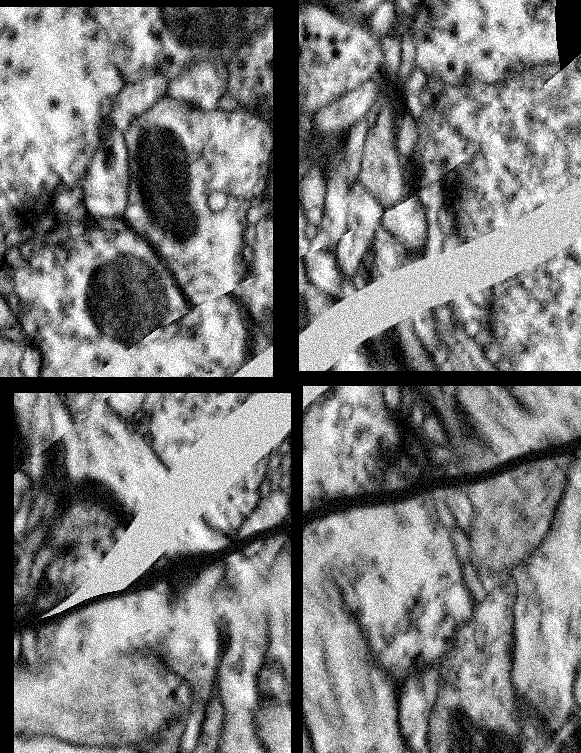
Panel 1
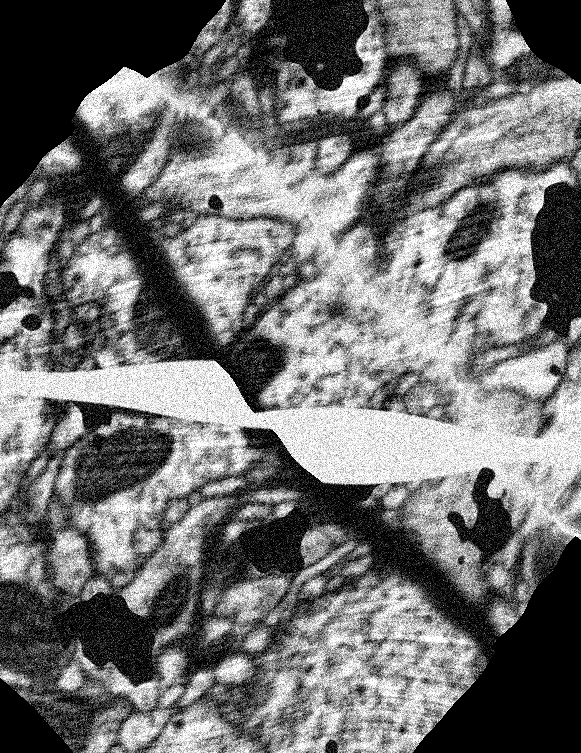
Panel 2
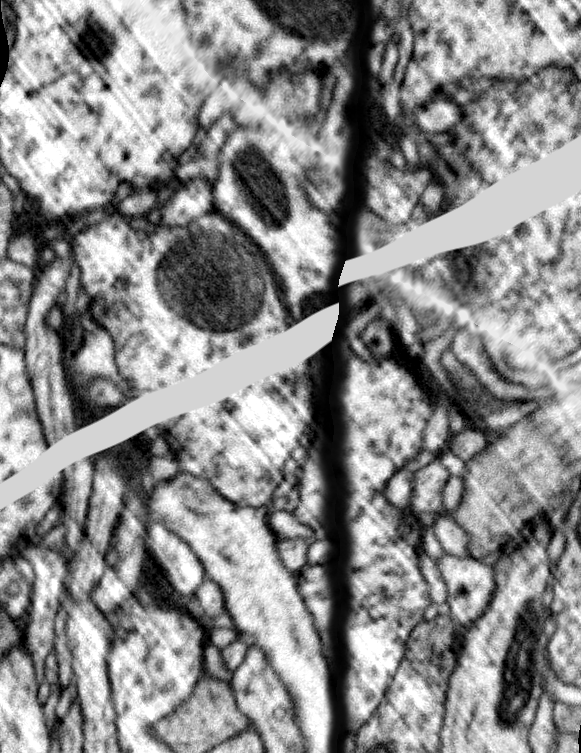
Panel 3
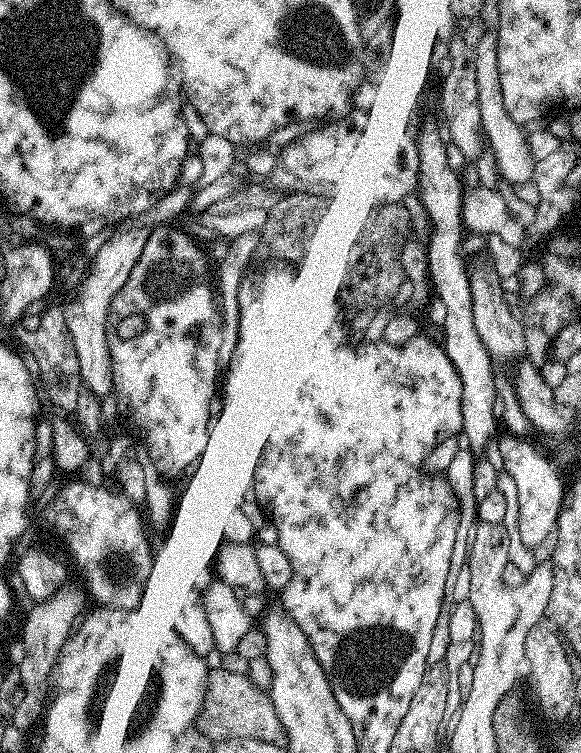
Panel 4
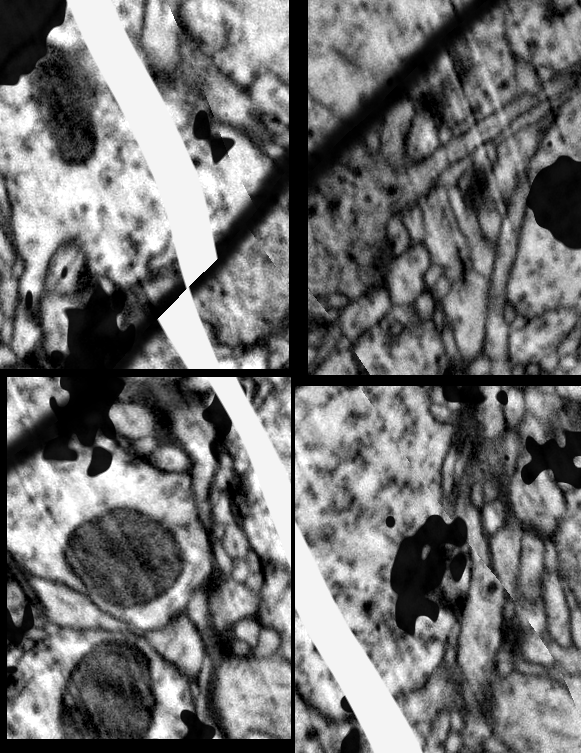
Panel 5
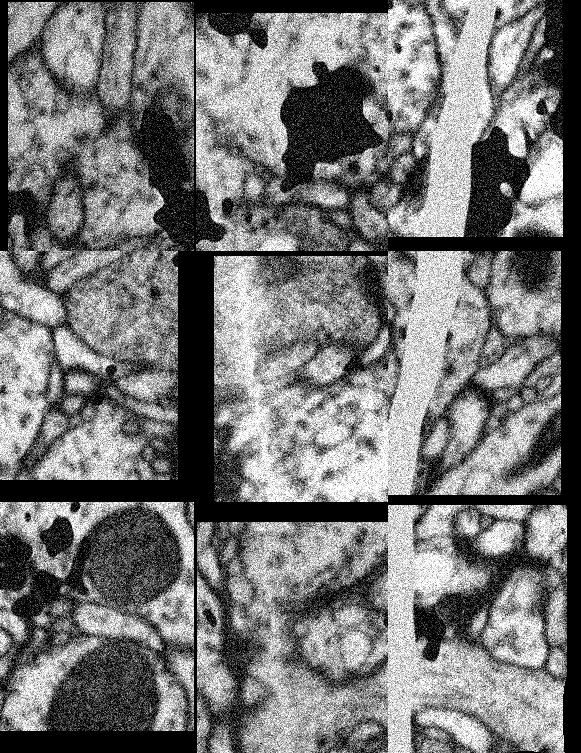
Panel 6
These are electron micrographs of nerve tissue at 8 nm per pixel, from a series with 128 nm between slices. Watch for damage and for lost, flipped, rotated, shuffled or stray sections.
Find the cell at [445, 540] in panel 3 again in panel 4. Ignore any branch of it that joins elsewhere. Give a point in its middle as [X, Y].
[505, 613]

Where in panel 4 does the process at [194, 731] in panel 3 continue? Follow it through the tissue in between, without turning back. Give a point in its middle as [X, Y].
[237, 710]

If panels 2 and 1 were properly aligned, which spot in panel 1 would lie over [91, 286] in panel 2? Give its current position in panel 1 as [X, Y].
[49, 263]

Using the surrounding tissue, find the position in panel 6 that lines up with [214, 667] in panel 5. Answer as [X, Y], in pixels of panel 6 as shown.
[223, 704]

